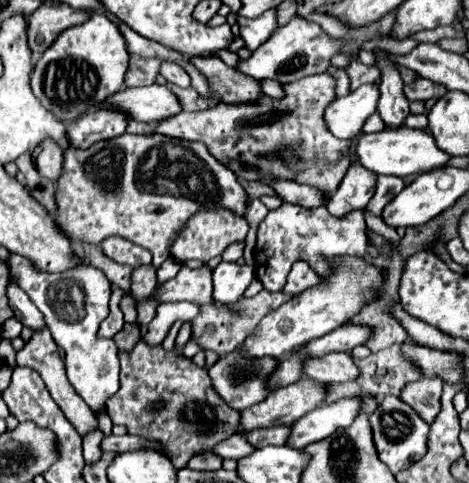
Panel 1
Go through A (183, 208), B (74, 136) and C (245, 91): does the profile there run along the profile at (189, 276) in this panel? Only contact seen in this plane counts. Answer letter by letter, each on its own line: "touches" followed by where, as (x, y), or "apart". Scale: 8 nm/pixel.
A: apart
B: apart
C: apart

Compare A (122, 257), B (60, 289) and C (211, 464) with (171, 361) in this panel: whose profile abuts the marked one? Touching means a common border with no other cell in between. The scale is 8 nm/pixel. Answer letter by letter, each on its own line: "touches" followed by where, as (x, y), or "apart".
A: apart
B: touches (118, 379)
C: touches (197, 454)

